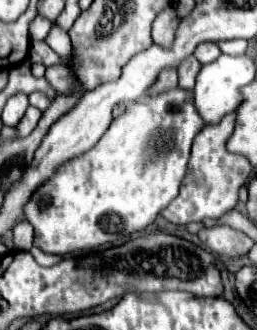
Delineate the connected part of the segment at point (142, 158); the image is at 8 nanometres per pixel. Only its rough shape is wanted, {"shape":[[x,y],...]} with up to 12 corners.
{"shape":[[193,91],[131,103],[23,211],[67,255],[143,231],[205,123]]}

